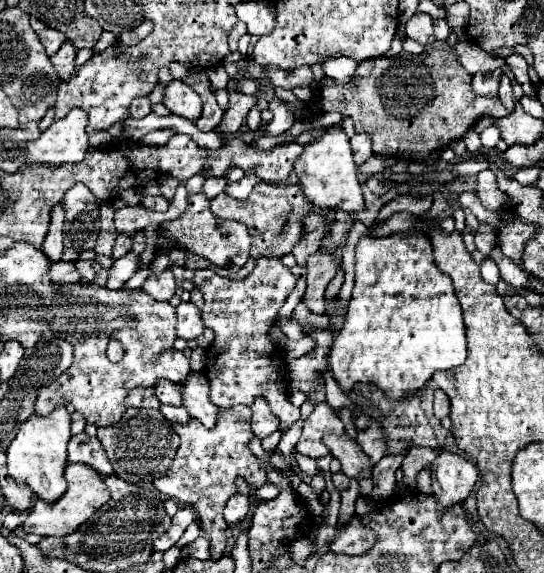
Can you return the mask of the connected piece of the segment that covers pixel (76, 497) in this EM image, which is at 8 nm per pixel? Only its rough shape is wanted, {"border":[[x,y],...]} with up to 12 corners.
{"border":[[68,464],[58,502],[34,502],[22,526],[66,536],[110,498],[90,466]]}

